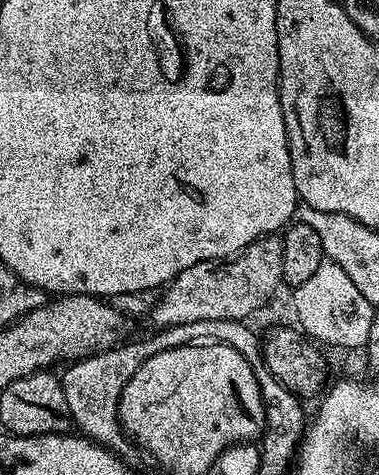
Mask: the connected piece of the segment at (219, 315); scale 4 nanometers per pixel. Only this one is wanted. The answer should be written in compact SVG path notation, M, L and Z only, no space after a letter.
M278 234L261 236L232 257L196 262L196 266L188 266L188 270L175 276L159 295L152 313L153 327L161 330L197 320L246 322L282 287L282 237Z

